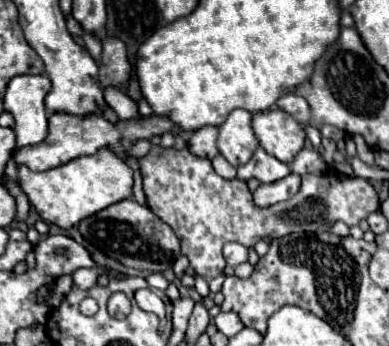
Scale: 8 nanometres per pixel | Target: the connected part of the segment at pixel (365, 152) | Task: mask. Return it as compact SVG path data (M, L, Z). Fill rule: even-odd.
M355 134L353 140L355 140L355 144L357 144L357 154L359 154L359 158L361 158L363 162L367 162L367 164L373 164L373 152L371 152L371 148L367 146L365 138L363 138L361 134Z

